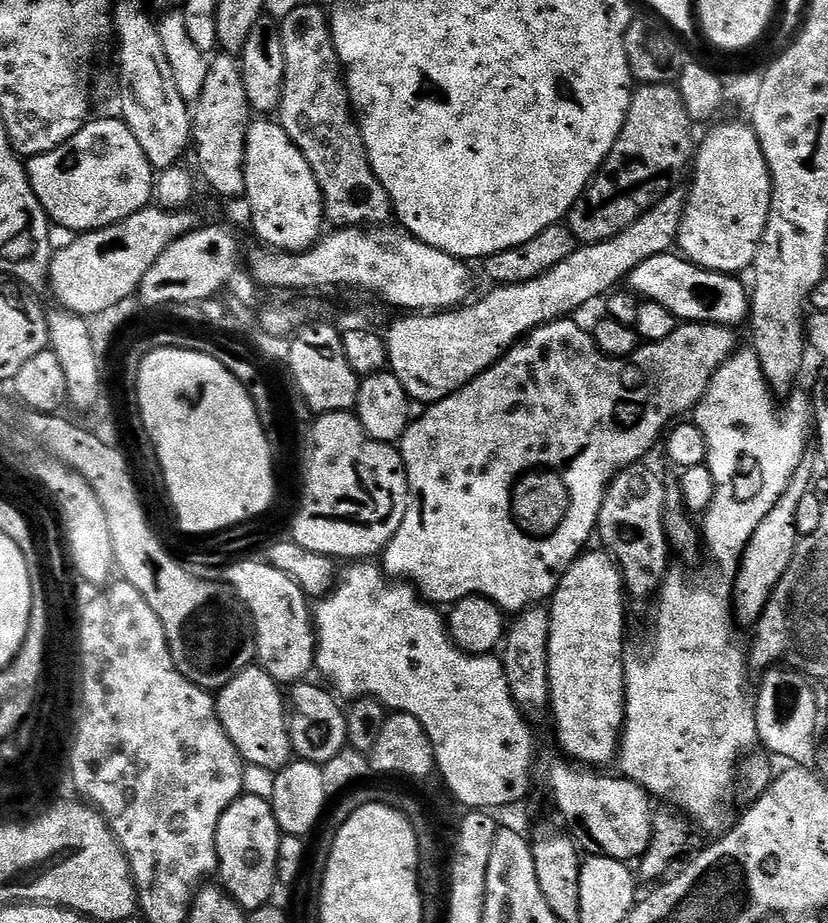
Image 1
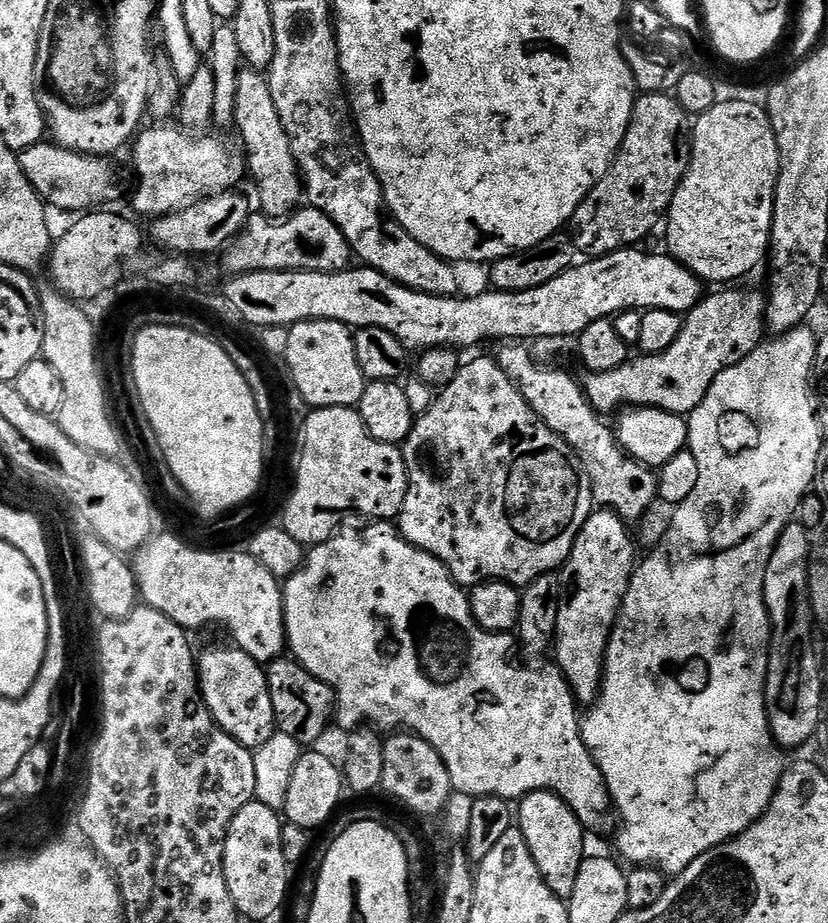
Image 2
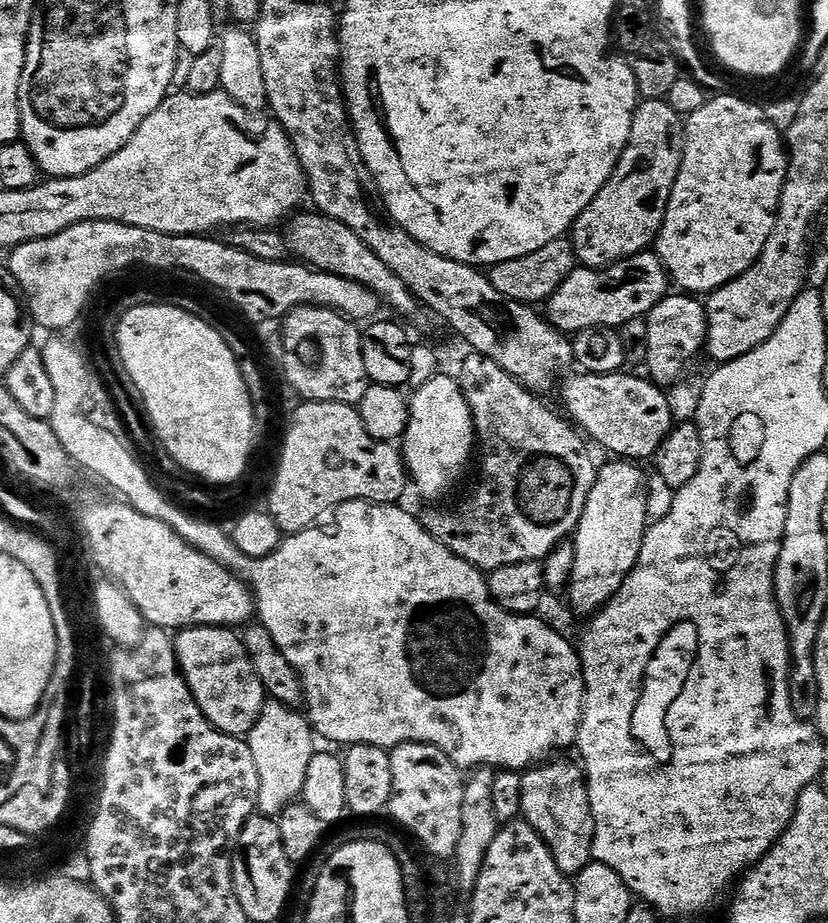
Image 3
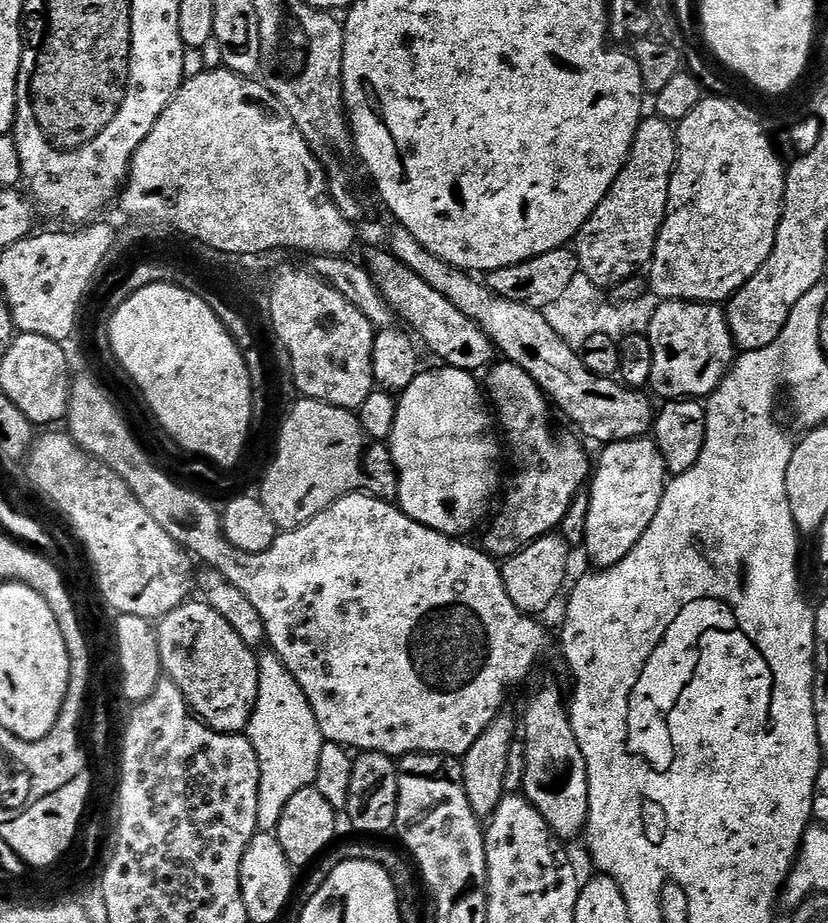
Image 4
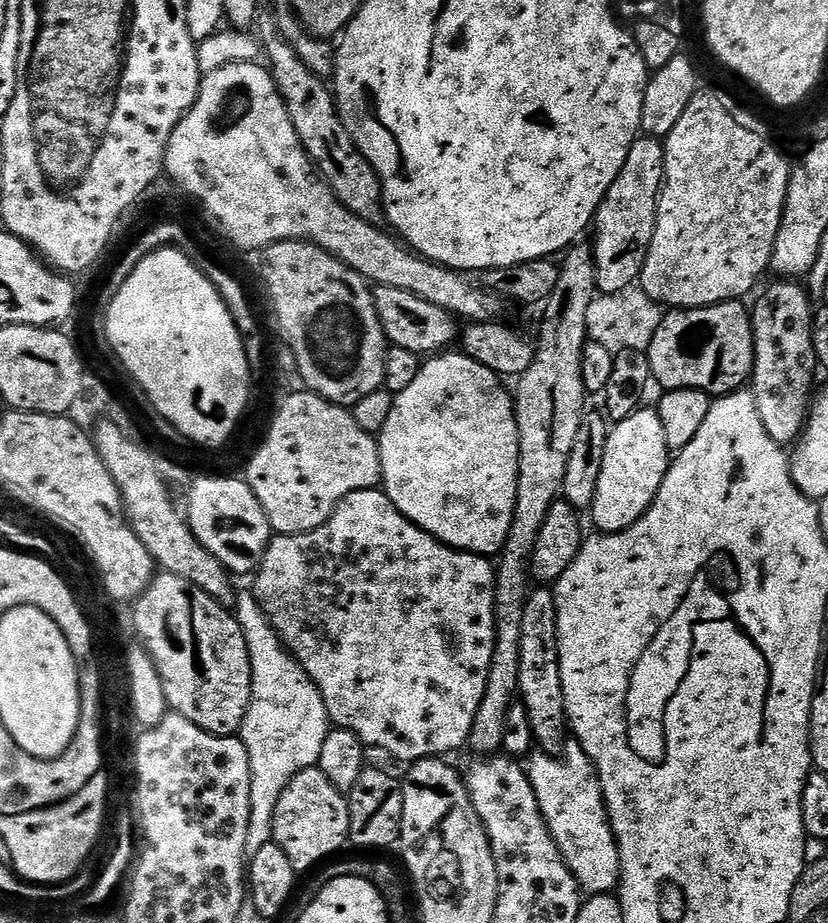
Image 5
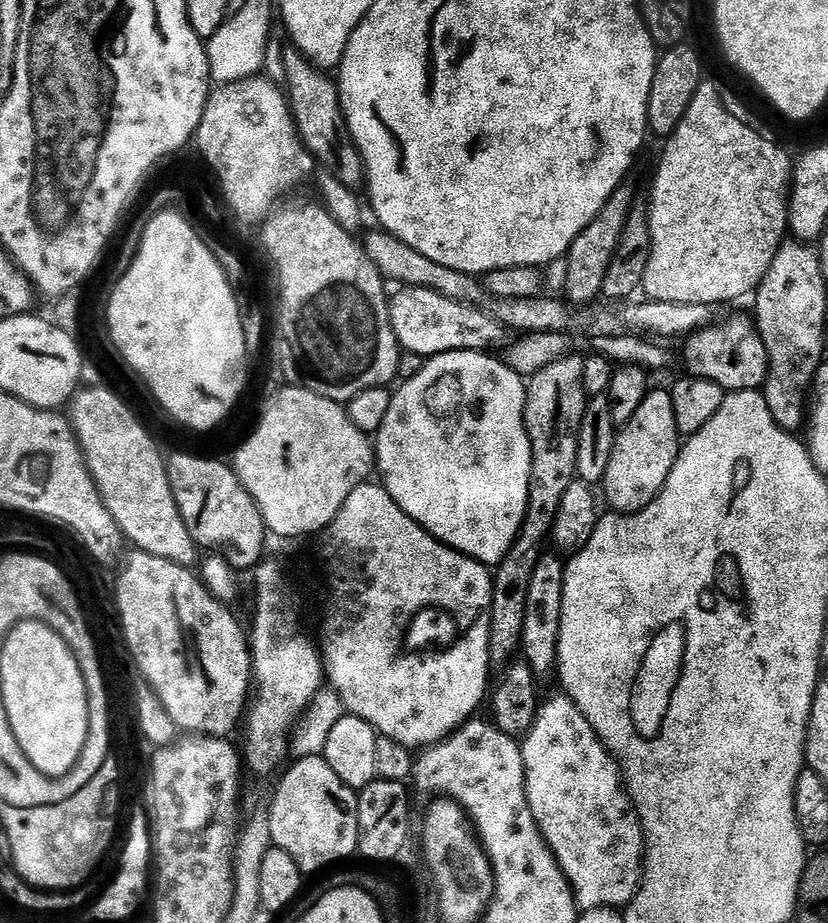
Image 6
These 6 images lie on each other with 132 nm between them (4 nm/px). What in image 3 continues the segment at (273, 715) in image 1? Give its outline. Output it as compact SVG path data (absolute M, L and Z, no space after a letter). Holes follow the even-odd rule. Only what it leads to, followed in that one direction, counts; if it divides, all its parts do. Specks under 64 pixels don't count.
M185 628L175 633L176 660L188 688L194 694L196 704L202 710L205 720L225 732L228 736L247 737L248 731L258 722L266 703L266 693L250 658L244 649L243 639L230 628Z

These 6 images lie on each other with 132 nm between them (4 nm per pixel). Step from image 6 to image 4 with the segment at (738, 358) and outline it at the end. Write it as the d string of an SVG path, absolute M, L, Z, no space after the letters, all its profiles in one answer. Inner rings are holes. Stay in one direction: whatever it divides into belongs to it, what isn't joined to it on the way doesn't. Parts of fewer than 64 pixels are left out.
M666 300L661 302L654 313L654 318L650 321L650 326L646 333L650 342L650 350L654 350L654 370L650 370L650 388L661 396L661 401L669 400L687 400L689 398L707 398L711 396L712 391L724 381L724 375L732 369L732 364L736 361L738 349L736 341L730 334L730 326L725 309L720 304L701 304L695 300Z

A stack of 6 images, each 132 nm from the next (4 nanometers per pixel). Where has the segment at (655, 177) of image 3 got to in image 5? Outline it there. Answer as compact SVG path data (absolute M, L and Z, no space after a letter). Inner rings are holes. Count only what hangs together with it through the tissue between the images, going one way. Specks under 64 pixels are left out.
M641 135L630 146L630 154L606 198L600 203L596 212L594 232L596 228L596 244L594 255L596 258L596 287L603 295L610 296L618 291L633 287L639 281L644 263L650 250L650 242L654 242L656 229L656 215L660 190L664 187L664 146L657 137Z

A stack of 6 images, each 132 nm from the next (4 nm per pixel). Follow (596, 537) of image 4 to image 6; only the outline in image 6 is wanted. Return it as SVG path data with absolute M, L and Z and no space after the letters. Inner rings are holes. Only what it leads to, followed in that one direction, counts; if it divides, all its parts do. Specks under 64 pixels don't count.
M648 391L646 398L642 398L642 406L638 406L634 418L630 418L625 428L619 429L616 445L610 454L610 466L606 466L602 491L612 507L609 509L616 514L641 512L662 490L666 478L670 478L670 470L674 470L674 462L680 456L681 447L682 437L678 430L678 422L674 418L673 393Z

